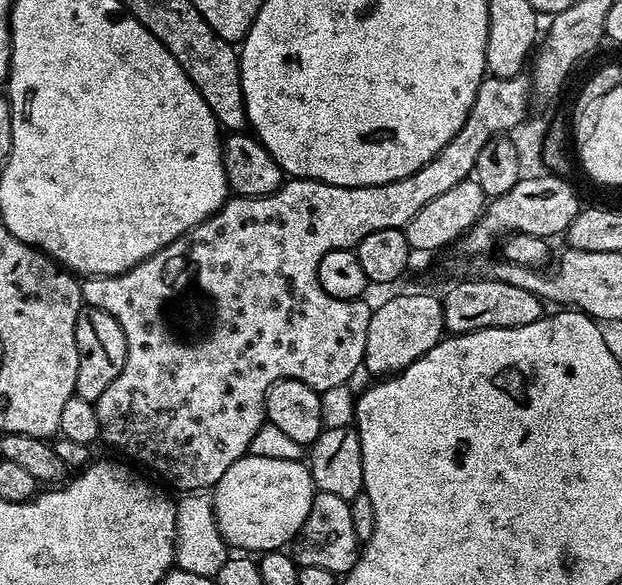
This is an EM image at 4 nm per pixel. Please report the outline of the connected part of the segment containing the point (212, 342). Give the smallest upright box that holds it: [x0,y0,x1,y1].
[80,76,530,491]

